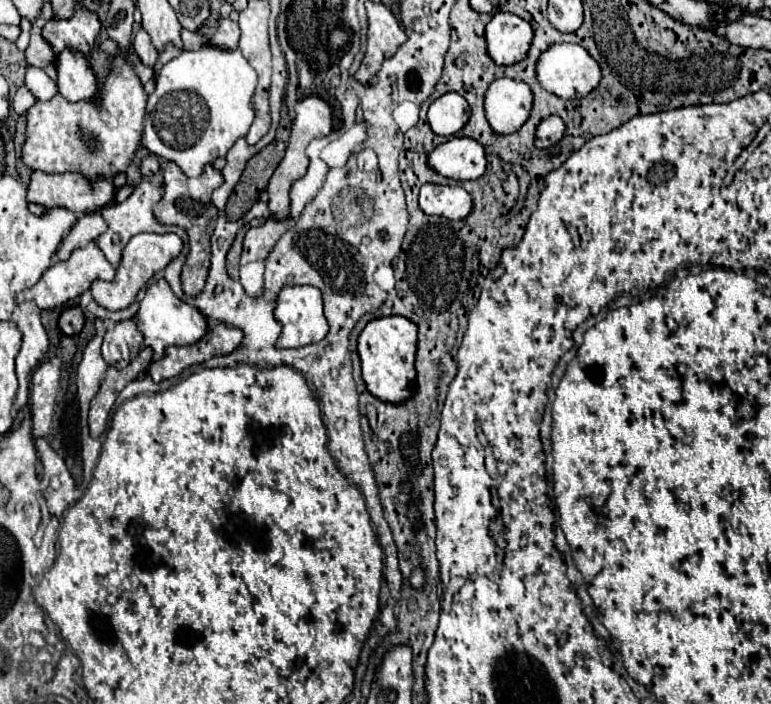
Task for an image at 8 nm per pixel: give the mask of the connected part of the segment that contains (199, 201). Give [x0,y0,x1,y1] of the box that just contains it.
[153,163,223,297]

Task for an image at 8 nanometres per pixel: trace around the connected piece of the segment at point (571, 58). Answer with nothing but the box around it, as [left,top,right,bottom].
[537,43,603,99]

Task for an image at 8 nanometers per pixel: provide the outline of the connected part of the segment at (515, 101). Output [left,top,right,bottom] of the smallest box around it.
[485,79,533,133]

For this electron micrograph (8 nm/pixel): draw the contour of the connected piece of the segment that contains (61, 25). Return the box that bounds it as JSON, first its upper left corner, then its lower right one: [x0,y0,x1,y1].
[43,5,101,57]

